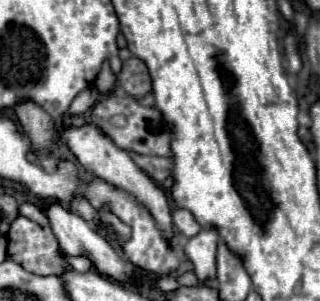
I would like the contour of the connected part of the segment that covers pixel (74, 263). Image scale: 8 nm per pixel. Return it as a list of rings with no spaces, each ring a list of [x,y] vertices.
[[[60,249],[60,254],[64,256],[67,260],[67,263],[75,269],[75,271],[79,271],[79,273],[85,273],[85,271],[89,271],[91,269],[91,261],[87,259],[85,256],[78,256],[78,257],[73,257],[68,254],[66,254],[62,249]]]

